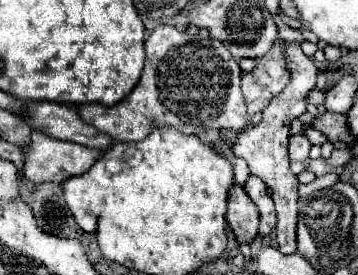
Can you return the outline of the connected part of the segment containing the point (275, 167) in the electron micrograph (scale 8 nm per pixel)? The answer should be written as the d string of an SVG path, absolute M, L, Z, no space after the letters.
M286 43L286 55L288 55L288 67L292 71L292 81L288 83L288 87L282 93L278 93L268 103L268 107L262 111L262 121L258 125L252 125L238 133L232 149L234 149L234 155L242 157L248 163L250 173L260 177L272 189L272 199L276 203L276 215L278 215L278 225L276 225L278 247L280 247L280 251L292 253L292 251L296 251L298 181L296 181L296 175L290 171L288 137L290 137L290 123L294 121L294 117L298 117L306 111L306 95L316 85L318 67L312 63L312 59L308 59L302 53L300 45L296 45L296 43Z

